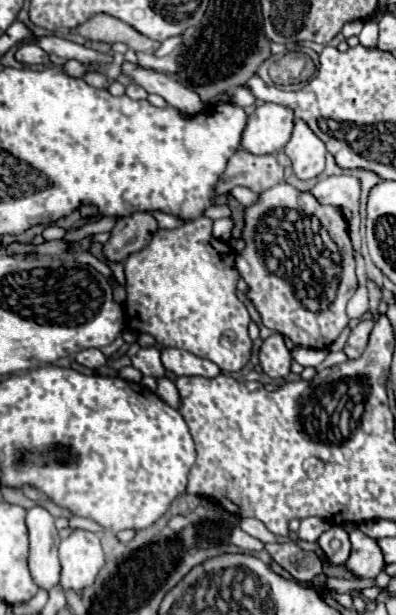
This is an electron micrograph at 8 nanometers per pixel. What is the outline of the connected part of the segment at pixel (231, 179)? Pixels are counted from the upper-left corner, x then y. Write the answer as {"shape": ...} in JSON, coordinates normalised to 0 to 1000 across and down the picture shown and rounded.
{"shape":[[[601,242],[576,262],[576,272],[545,301],[545,317],[561,317],[596,301],[662,314],[667,307],[702,301],[712,291],[717,275],[702,268],[692,252],[641,252]]]}

